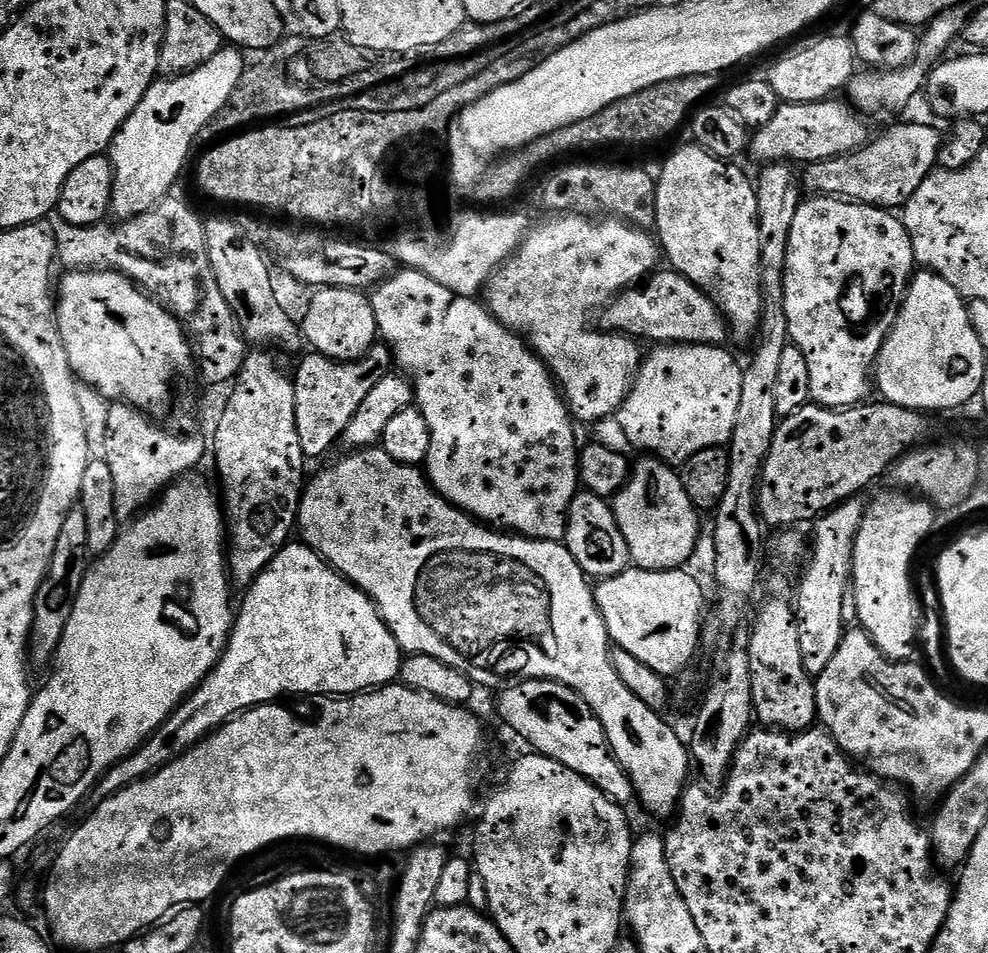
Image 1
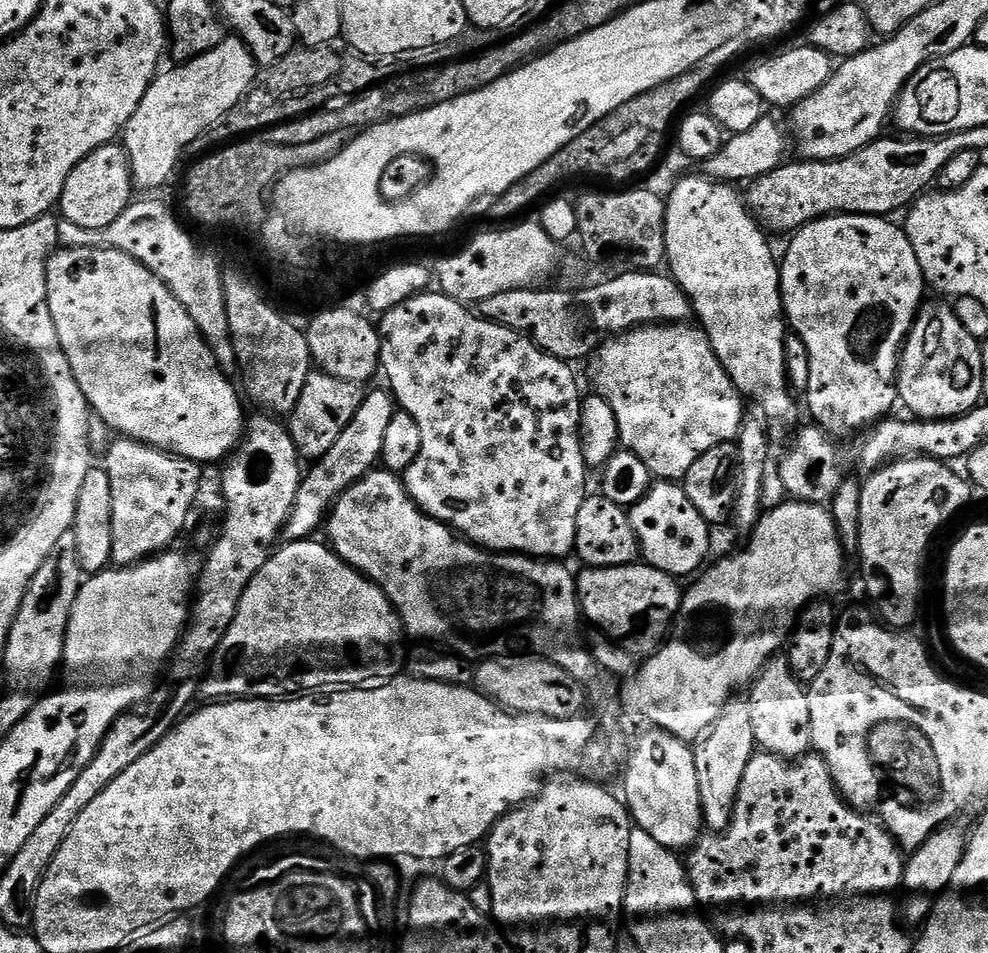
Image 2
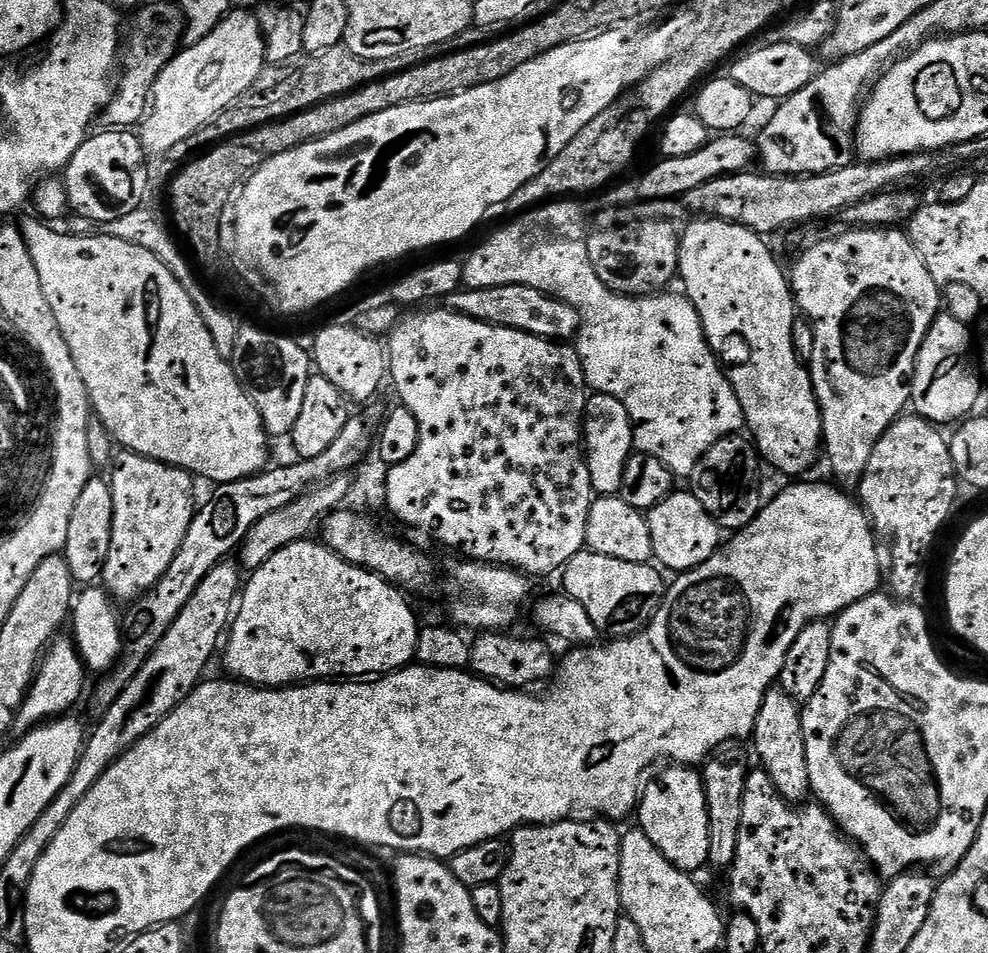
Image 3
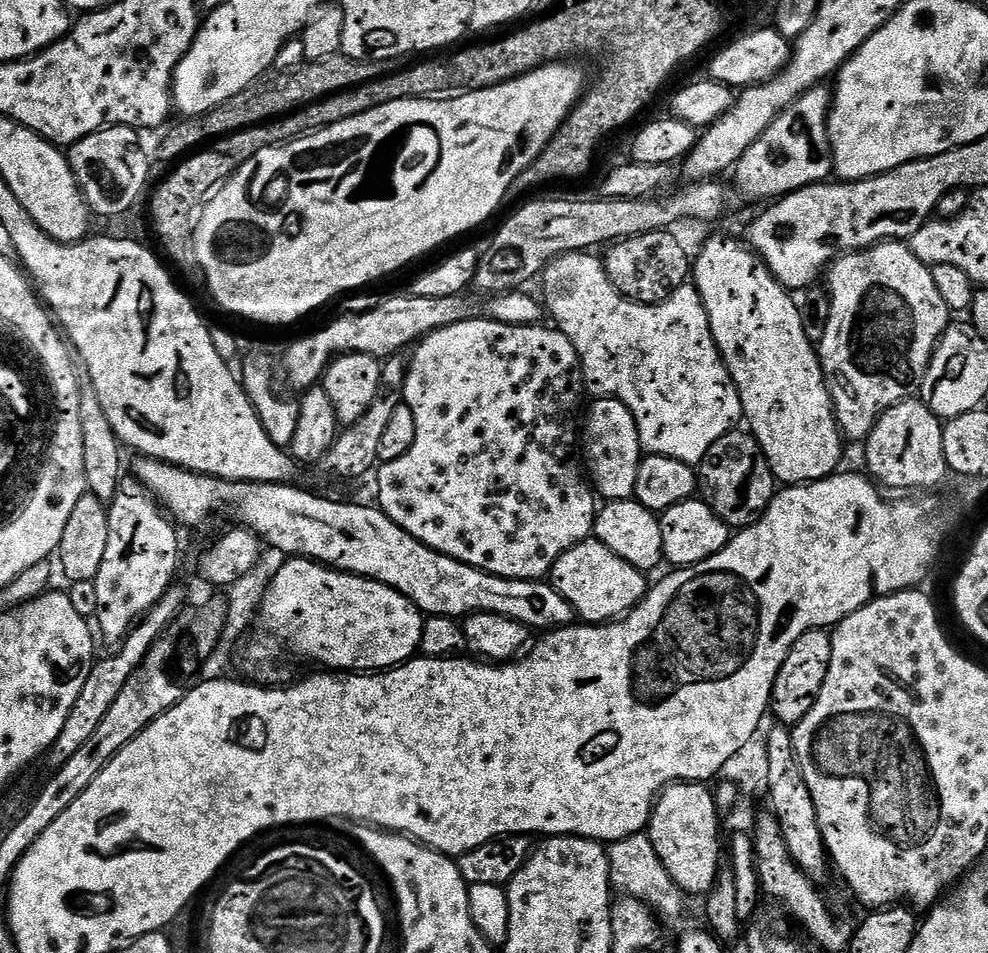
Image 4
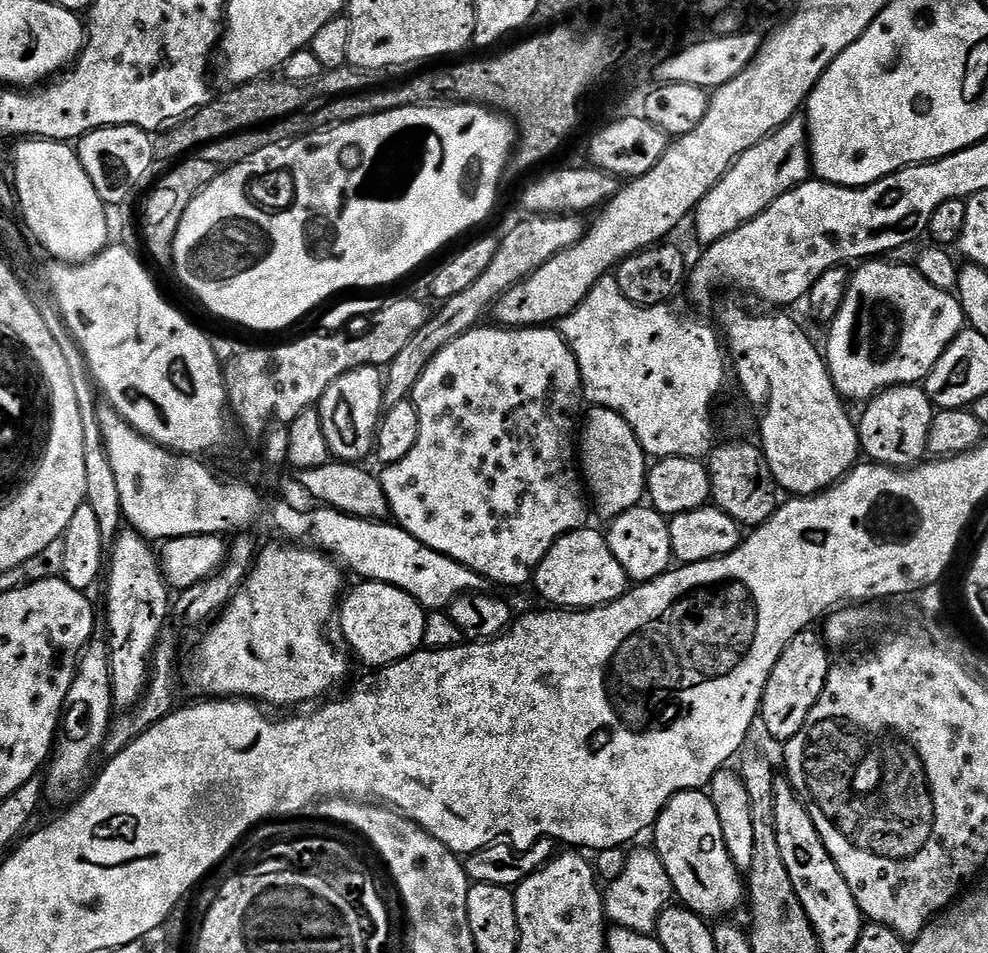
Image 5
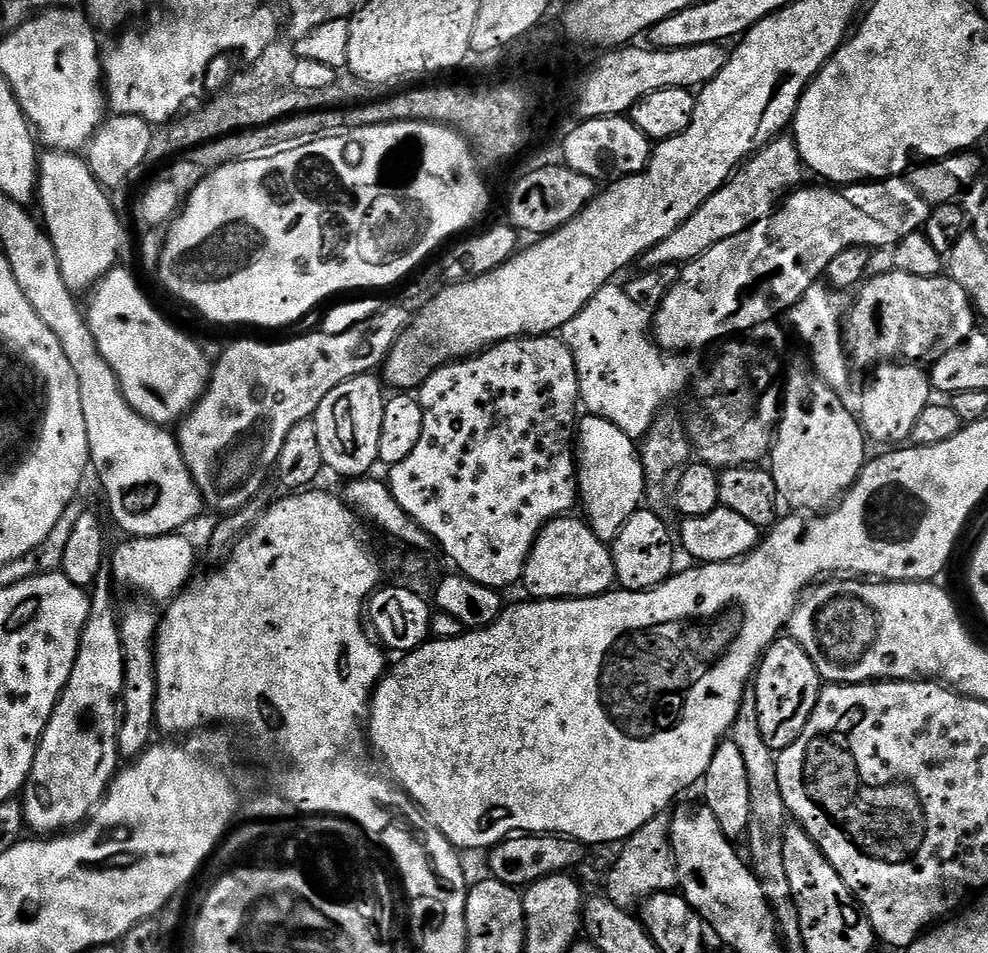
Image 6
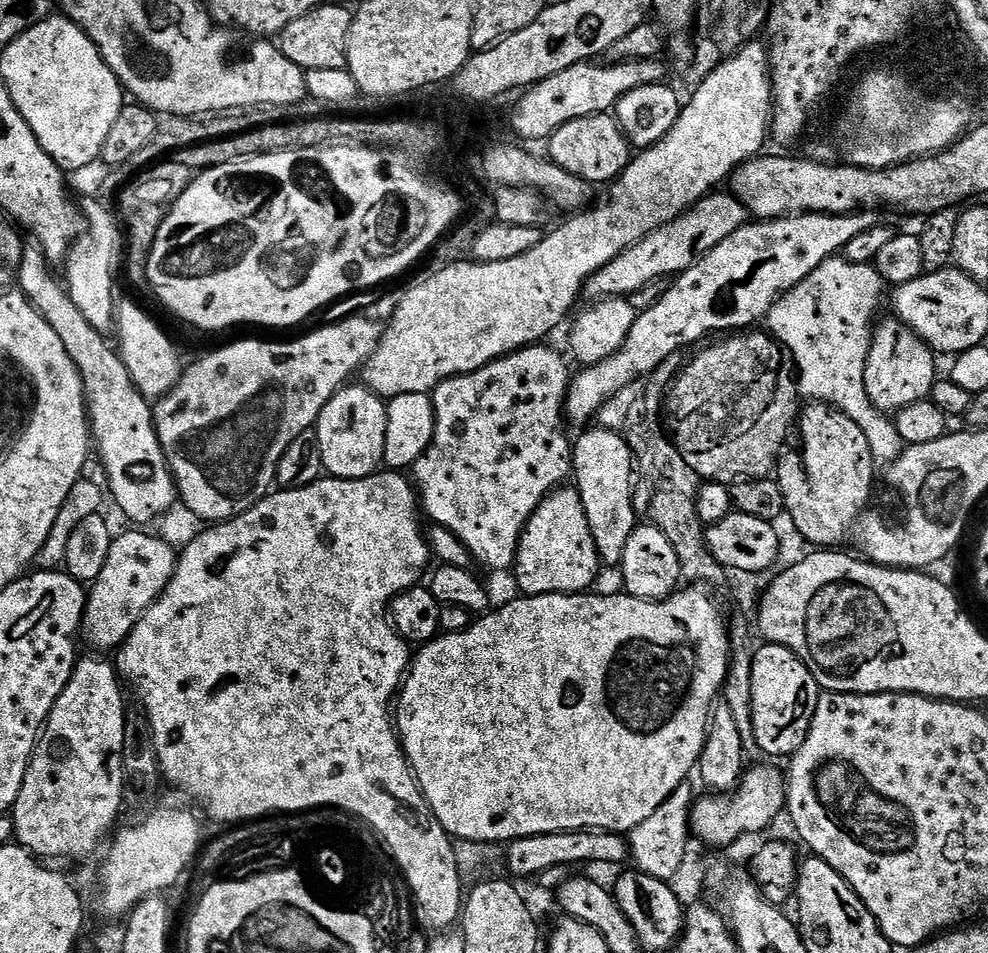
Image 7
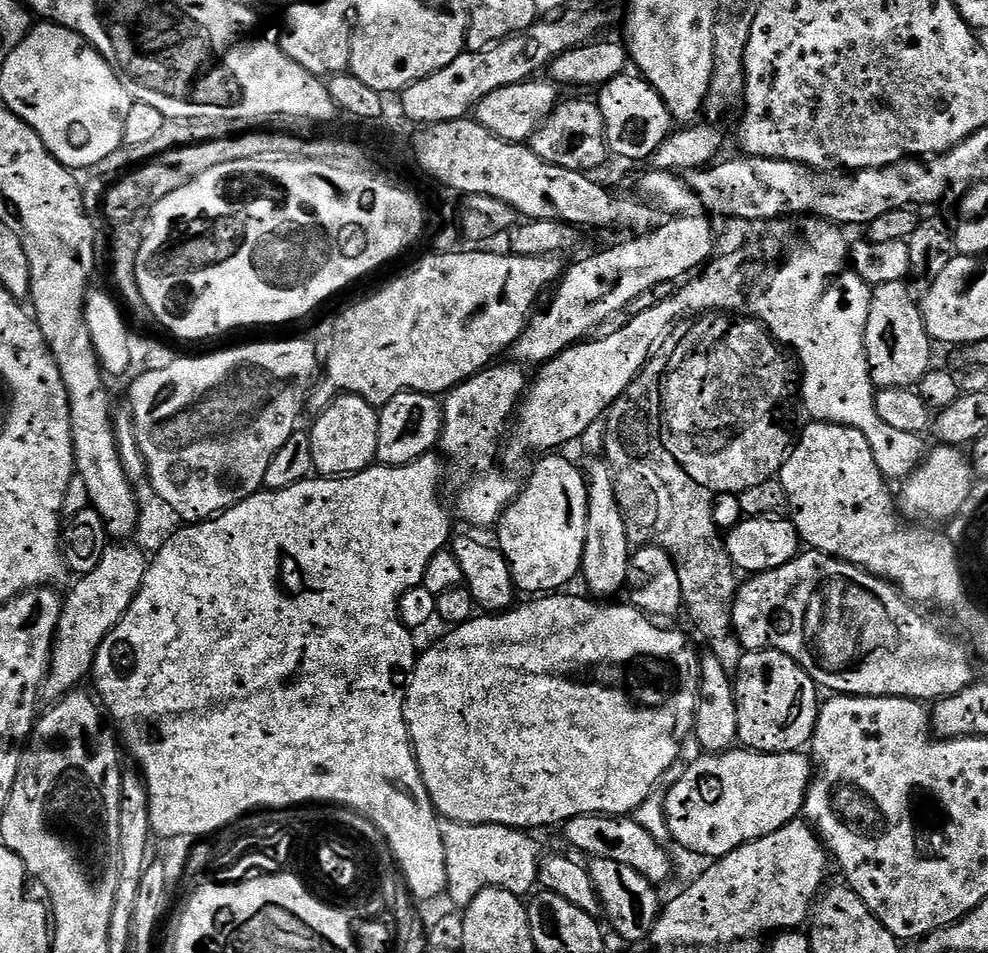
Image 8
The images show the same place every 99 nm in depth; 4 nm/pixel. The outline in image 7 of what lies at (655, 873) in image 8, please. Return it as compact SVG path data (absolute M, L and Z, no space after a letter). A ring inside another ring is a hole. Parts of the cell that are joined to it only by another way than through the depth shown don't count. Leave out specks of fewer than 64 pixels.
M607 830L555 832L545 836L527 836L511 841L508 848L508 868L516 876L539 877L540 873L560 864L577 864L593 860L596 864L620 864L629 859L628 841L621 833Z

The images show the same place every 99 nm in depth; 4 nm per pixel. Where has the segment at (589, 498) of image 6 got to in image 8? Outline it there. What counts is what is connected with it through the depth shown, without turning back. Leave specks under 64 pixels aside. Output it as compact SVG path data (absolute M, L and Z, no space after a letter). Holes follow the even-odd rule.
M600 462L587 469L588 482L588 525L586 526L586 550L582 558L582 580L588 583L593 597L612 598L616 591L628 582L628 561L630 545L628 527L622 510L616 501L616 482L613 471L607 463Z

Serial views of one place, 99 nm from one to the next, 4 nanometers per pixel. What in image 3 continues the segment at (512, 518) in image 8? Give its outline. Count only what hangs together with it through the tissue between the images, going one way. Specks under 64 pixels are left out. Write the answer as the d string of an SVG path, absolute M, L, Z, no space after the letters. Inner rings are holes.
M585 550L574 554L562 569L562 592L586 609L590 622L594 622L596 629L605 637L632 636L651 622L654 601L663 597L666 591L666 580L660 575L661 569L651 563L622 562L622 558L610 558L606 554Z

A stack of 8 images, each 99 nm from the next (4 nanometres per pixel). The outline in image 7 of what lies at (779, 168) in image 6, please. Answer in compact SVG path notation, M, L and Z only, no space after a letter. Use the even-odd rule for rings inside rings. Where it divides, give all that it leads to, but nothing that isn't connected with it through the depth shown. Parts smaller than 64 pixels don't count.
M716 190L693 204L674 222L654 230L645 240L639 240L633 248L627 248L614 262L602 266L585 284L583 295L595 302L605 298L626 298L634 290L642 290L651 280L672 278L692 267L700 257L718 246L734 230L749 223L750 213L740 200L724 190Z

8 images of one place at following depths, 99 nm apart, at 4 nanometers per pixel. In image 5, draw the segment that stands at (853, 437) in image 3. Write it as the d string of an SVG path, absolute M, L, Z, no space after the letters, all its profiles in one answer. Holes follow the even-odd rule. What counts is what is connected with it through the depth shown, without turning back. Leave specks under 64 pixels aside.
M872 258L857 268L860 269L851 273L846 298L838 314L826 328L828 373L837 392L848 402L864 402L886 388L924 382L942 358L943 352L966 328L964 311L955 295L938 290L938 286L930 286L930 282L926 282L926 278L922 278L915 267L893 264L884 258Z

